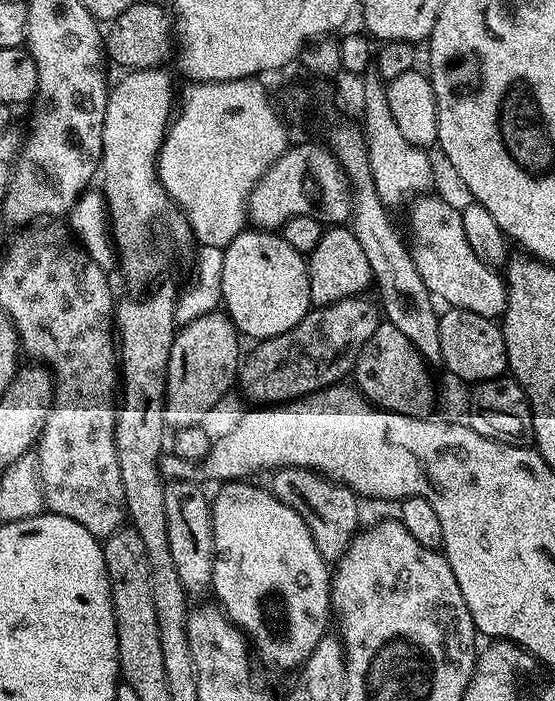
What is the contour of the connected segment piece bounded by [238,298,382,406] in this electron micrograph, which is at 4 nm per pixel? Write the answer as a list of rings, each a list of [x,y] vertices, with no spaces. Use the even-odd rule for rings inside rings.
[[[362,298],[343,300],[338,304],[329,304],[327,308],[313,307],[286,334],[278,334],[269,340],[259,341],[252,353],[241,359],[238,369],[238,388],[251,403],[256,406],[275,406],[290,402],[295,398],[307,395],[310,392],[339,383],[344,375],[351,373],[356,366],[356,359],[362,346],[370,338],[376,327],[381,324],[382,316],[375,303],[370,304]]]

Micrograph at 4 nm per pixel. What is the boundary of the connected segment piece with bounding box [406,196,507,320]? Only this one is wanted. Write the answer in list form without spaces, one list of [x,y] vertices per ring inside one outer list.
[[[432,196],[424,204],[428,216],[412,216],[408,220],[406,240],[410,245],[412,261],[422,274],[428,291],[437,301],[445,300],[448,308],[470,310],[486,318],[496,320],[503,317],[507,289],[505,281],[496,272],[484,265],[485,261],[466,242],[466,230],[462,227],[461,209],[448,200]]]

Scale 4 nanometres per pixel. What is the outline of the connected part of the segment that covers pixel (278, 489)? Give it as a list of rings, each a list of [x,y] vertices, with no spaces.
[[[281,468],[273,471],[270,491],[288,508],[293,508],[306,524],[314,546],[320,551],[325,561],[332,562],[344,551],[354,529],[356,519],[360,516],[360,508],[356,493],[340,484],[333,484],[307,470],[299,468]]]

